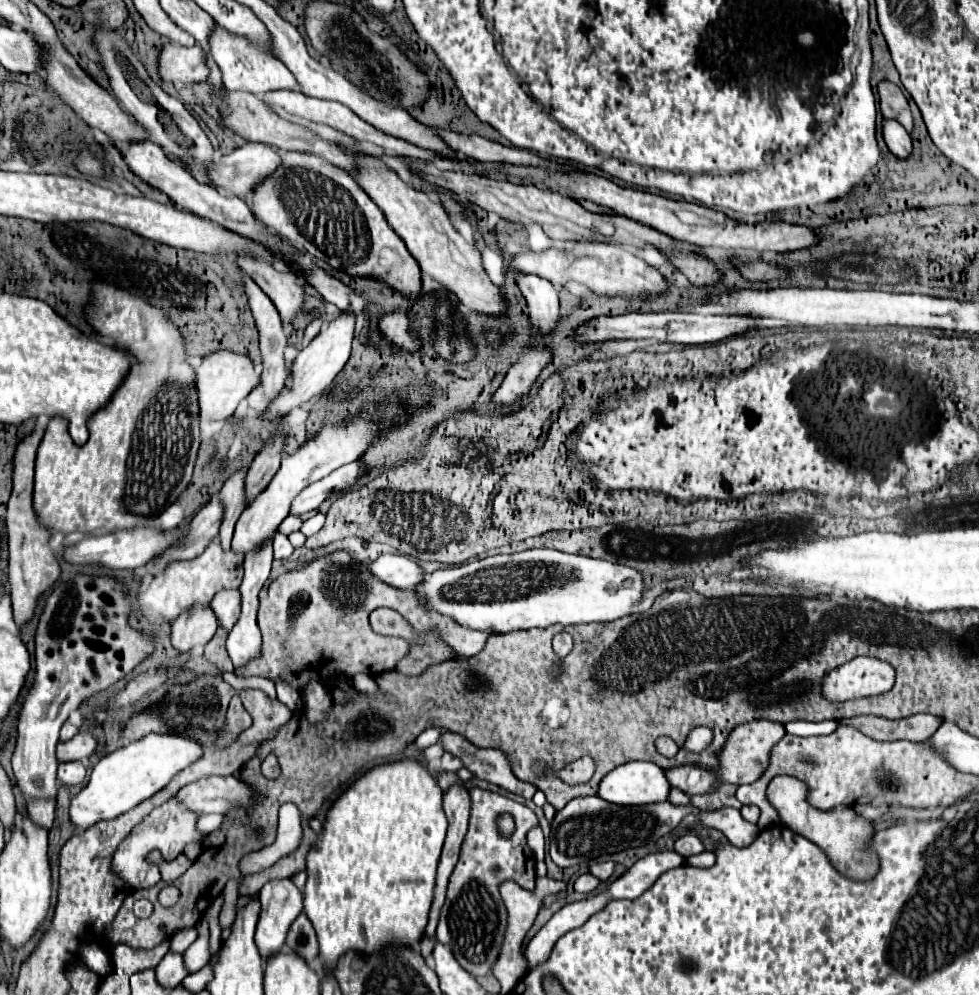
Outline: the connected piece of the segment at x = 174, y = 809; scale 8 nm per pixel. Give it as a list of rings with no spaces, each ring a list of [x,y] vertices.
[[[174,799],[164,803],[162,807],[154,809],[142,823],[138,823],[124,837],[122,845],[118,845],[118,849],[114,853],[114,861],[112,861],[114,873],[118,873],[118,877],[128,881],[128,885],[134,887],[134,889],[148,889],[148,887],[156,885],[160,881],[160,871],[158,871],[156,865],[146,861],[146,855],[150,851],[158,849],[166,861],[172,861],[184,851],[184,847],[188,843],[192,843],[192,841],[202,843],[202,833],[196,831],[196,821],[198,821],[198,815],[188,811],[188,809],[184,809]]]

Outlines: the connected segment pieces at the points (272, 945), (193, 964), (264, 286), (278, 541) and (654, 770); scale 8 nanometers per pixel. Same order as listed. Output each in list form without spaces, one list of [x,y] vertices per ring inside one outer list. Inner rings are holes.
[[[276,879],[268,881],[258,897],[262,911],[256,927],[256,945],[262,959],[266,959],[284,947],[286,933],[302,911],[302,891],[290,879]]]
[[[202,919],[198,925],[200,937],[182,953],[184,957],[184,967],[188,969],[188,973],[196,973],[198,969],[202,969],[204,965],[208,965],[208,921]]]
[[[234,257],[234,259],[238,267],[246,275],[250,275],[250,279],[254,279],[258,287],[272,299],[284,323],[290,323],[296,317],[296,313],[302,311],[304,289],[294,273],[274,269],[272,265],[266,265],[266,261],[264,263],[250,261],[248,257]]]
[[[277,532],[273,538],[273,557],[274,559],[287,559],[292,555],[294,547],[288,541],[284,533]]]
[[[624,763],[598,785],[598,797],[616,805],[648,805],[666,801],[670,783],[654,763]]]

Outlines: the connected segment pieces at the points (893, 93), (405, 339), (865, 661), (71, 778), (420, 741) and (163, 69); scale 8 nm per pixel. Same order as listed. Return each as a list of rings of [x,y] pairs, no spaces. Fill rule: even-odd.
[[[880,81],[878,97],[880,97],[880,111],[882,111],[884,119],[896,119],[910,133],[912,131],[912,113],[910,113],[910,105],[908,105],[904,93],[900,91],[900,87],[890,81]]]
[[[394,311],[382,317],[380,321],[380,329],[382,333],[396,345],[400,345],[406,351],[418,351],[420,343],[414,339],[412,333],[408,333],[408,315],[404,311]]]
[[[856,657],[824,677],[822,695],[828,701],[847,701],[880,695],[894,685],[894,667],[874,657]]]
[[[80,761],[72,763],[60,763],[58,765],[58,781],[64,785],[80,785],[86,777],[86,767]]]
[[[430,727],[430,729],[426,729],[426,731],[416,739],[416,747],[418,747],[418,749],[426,749],[426,747],[438,743],[444,731],[446,731],[446,729],[438,729],[438,727]]]
[[[176,43],[164,45],[160,53],[160,75],[162,79],[174,83],[198,83],[206,81],[210,75],[210,69],[206,69],[206,57],[202,57],[202,49],[198,45],[194,47],[180,47]]]

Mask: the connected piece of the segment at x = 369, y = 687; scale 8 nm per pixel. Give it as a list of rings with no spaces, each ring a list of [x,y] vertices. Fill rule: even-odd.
[[[358,675],[358,677],[354,677],[354,683],[356,683],[358,691],[362,691],[362,693],[376,693],[378,691],[378,687],[374,685],[374,679],[370,675]]]

